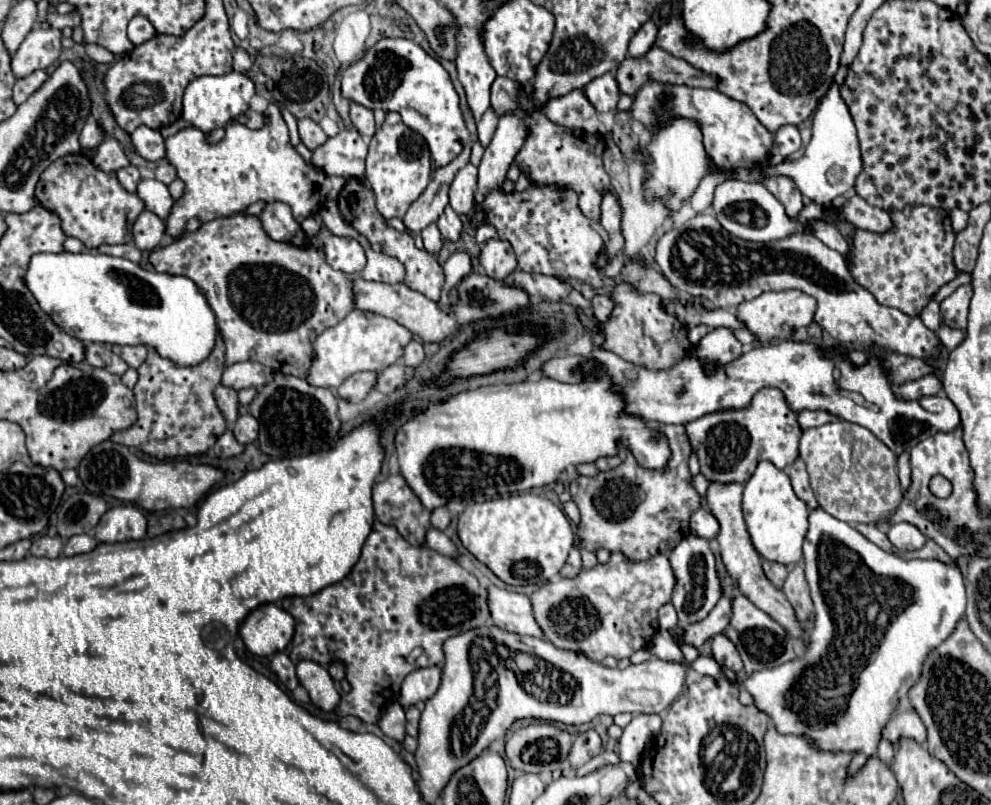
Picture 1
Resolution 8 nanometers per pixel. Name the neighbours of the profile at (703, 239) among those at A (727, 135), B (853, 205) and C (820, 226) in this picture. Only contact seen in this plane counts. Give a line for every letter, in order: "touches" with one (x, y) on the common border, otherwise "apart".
A: apart
B: apart
C: touches (825, 243)

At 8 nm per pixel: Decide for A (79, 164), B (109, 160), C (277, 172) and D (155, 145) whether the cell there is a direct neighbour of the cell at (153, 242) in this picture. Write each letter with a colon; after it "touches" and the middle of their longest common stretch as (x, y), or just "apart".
A: touches (133, 224)
B: apart
C: touches (164, 229)
D: apart

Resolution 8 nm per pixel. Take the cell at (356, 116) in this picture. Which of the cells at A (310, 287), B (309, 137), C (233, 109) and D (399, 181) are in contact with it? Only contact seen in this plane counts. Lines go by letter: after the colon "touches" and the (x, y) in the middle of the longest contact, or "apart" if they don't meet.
A: apart
B: apart
C: apart
D: touches (373, 134)

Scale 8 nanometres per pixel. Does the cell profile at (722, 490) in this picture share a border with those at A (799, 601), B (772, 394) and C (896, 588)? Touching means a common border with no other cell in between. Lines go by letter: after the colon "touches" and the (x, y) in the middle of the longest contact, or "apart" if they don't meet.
A: touches (793, 607)
B: touches (727, 482)
C: touches (806, 639)

